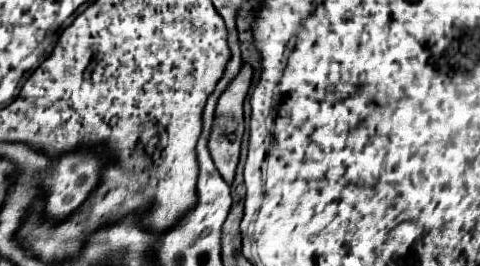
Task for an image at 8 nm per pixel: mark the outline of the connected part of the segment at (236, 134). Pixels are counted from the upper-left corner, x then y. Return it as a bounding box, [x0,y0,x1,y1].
[210,63,254,183]

